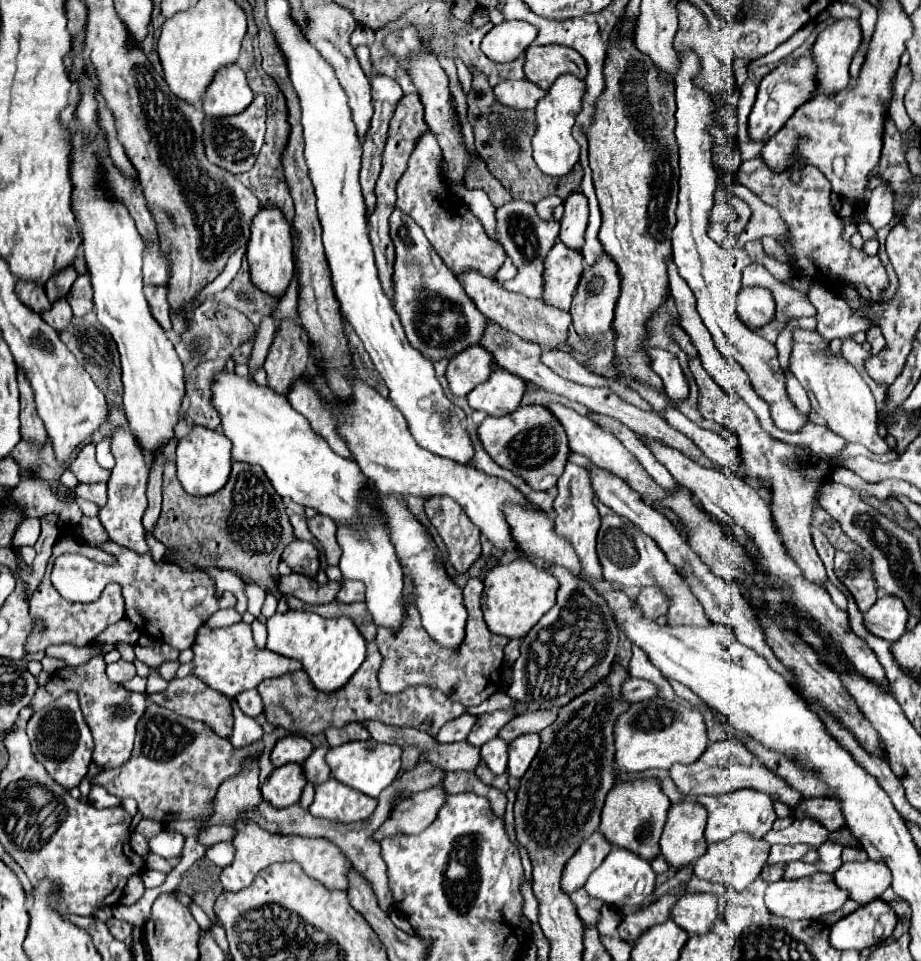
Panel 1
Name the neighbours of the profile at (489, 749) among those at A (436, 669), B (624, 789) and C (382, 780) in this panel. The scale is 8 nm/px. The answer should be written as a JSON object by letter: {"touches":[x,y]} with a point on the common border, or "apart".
{"A":"apart","B":"apart","C":"apart"}

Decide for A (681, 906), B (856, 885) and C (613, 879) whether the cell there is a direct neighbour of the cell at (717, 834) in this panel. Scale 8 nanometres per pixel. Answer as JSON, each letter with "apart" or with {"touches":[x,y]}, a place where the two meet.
{"A":"apart","B":"apart","C":"apart"}

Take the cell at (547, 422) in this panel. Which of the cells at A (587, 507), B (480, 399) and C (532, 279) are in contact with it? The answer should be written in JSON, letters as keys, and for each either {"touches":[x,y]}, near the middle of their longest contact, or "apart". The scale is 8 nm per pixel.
{"A":{"touches":[561,474]},"B":{"touches":[504,414]},"C":"apart"}

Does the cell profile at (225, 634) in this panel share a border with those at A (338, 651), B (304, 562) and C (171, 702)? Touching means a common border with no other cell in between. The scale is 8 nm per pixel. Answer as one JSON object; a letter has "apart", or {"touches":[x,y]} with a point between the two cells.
{"A":{"touches":[286,656]},"B":"apart","C":{"touches":[204,684]}}

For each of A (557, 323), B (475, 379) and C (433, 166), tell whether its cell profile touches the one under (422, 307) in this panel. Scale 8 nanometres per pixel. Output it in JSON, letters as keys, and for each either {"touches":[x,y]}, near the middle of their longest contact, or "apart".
{"A":{"touches":[472,300]},"B":{"touches":[464,350]},"C":{"touches":[427,240]}}

